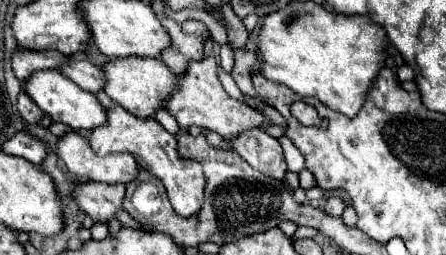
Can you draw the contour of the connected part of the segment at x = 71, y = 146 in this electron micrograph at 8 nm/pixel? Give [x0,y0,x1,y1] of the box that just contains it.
[58,133,138,183]

